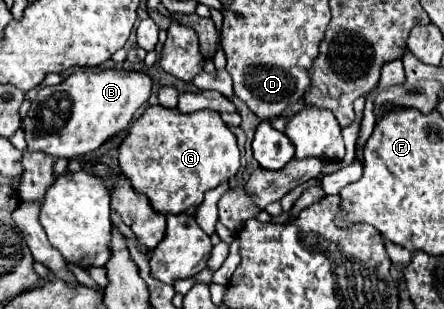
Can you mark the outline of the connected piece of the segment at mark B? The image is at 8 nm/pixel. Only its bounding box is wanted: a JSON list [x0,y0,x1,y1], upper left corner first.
[22,69,152,159]

